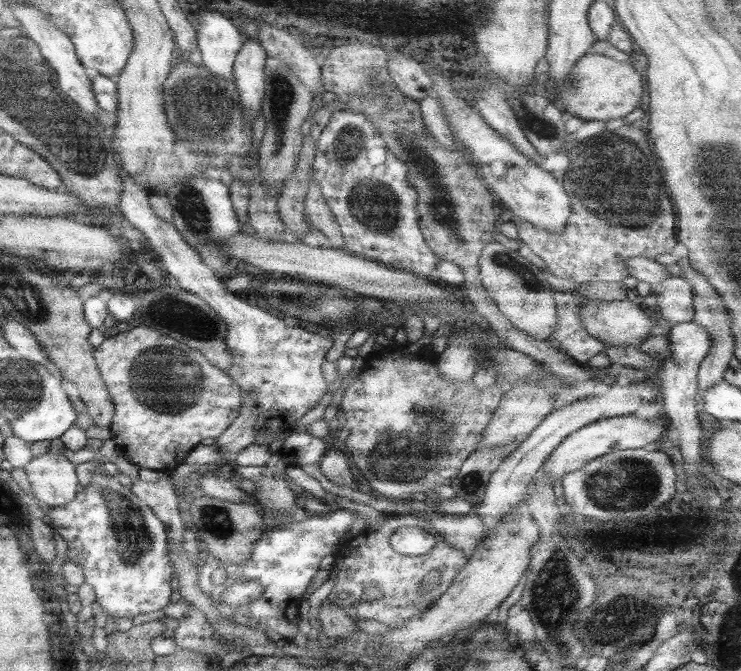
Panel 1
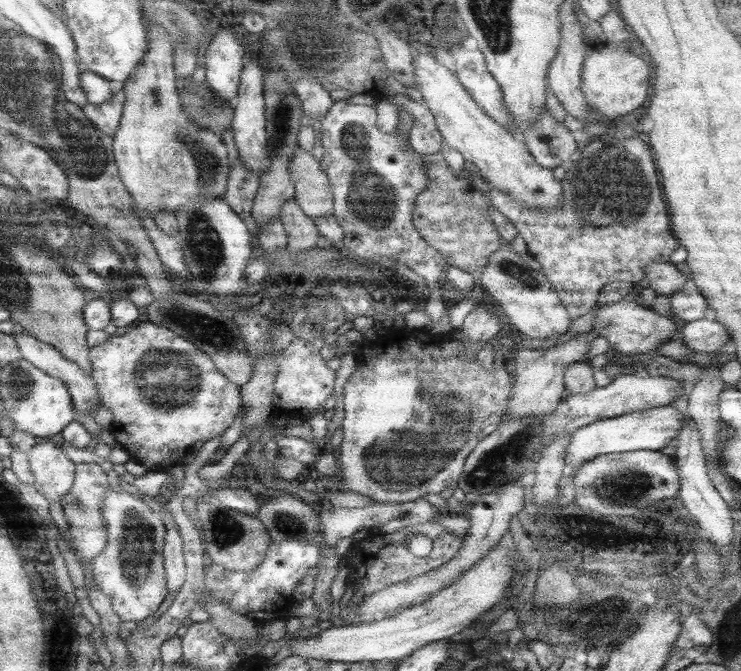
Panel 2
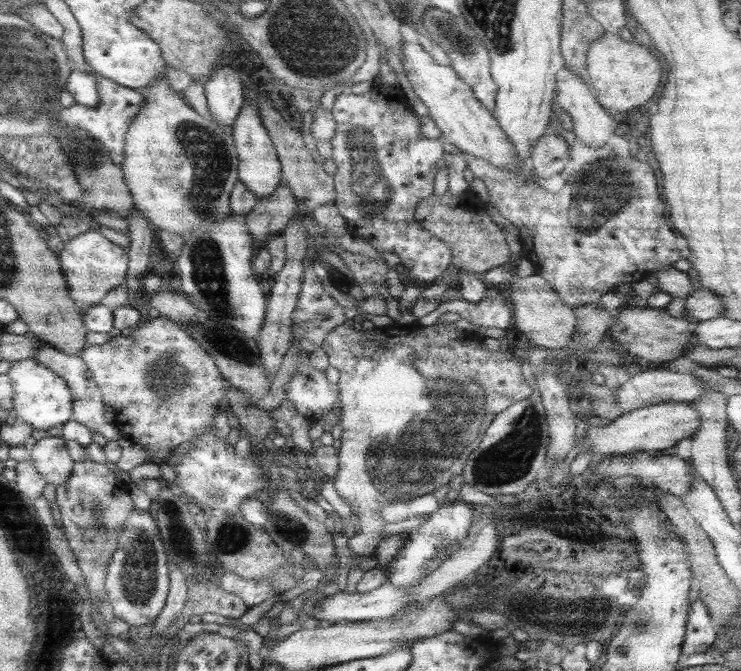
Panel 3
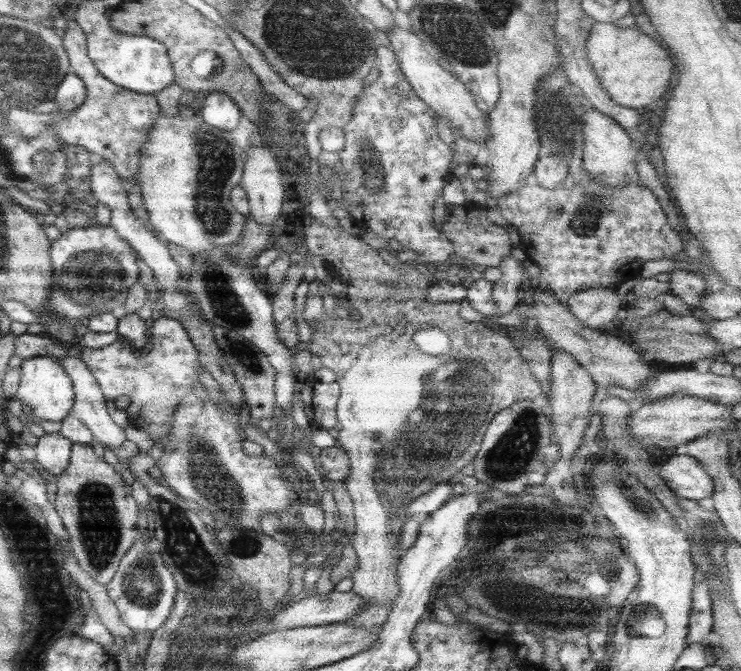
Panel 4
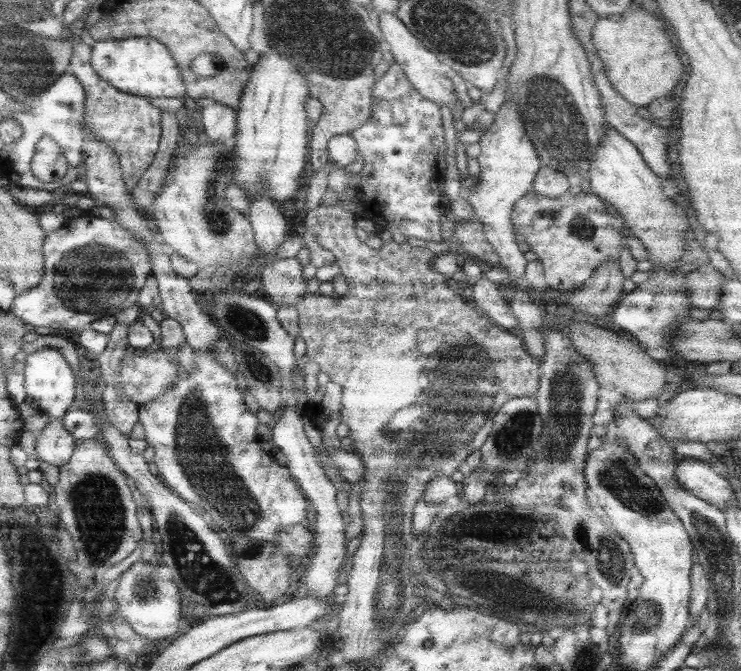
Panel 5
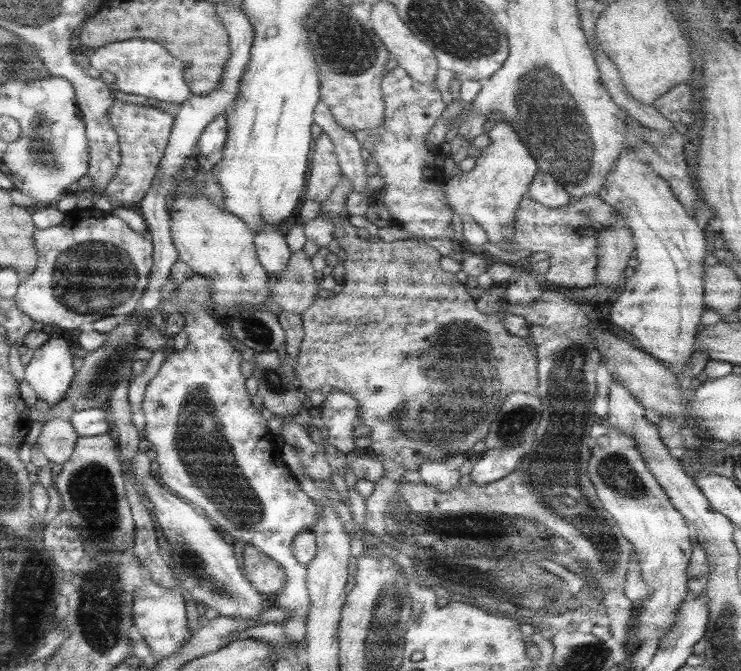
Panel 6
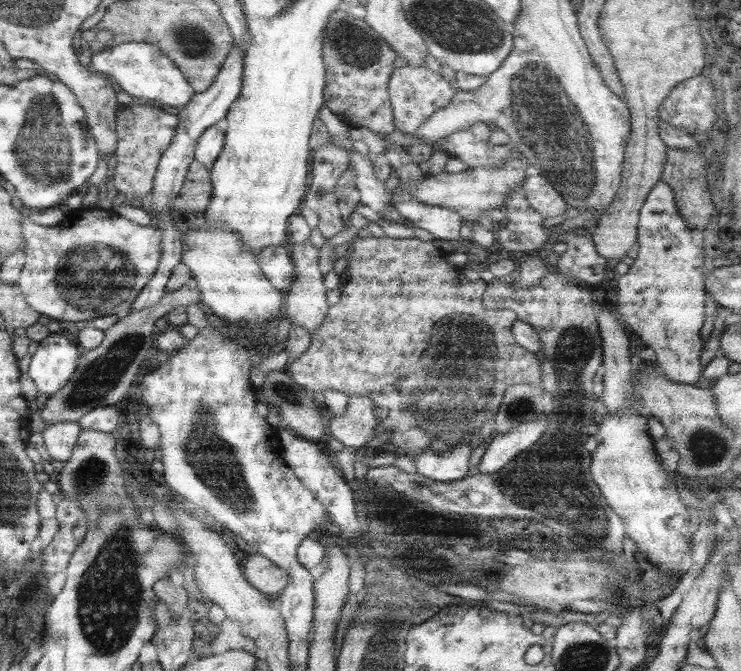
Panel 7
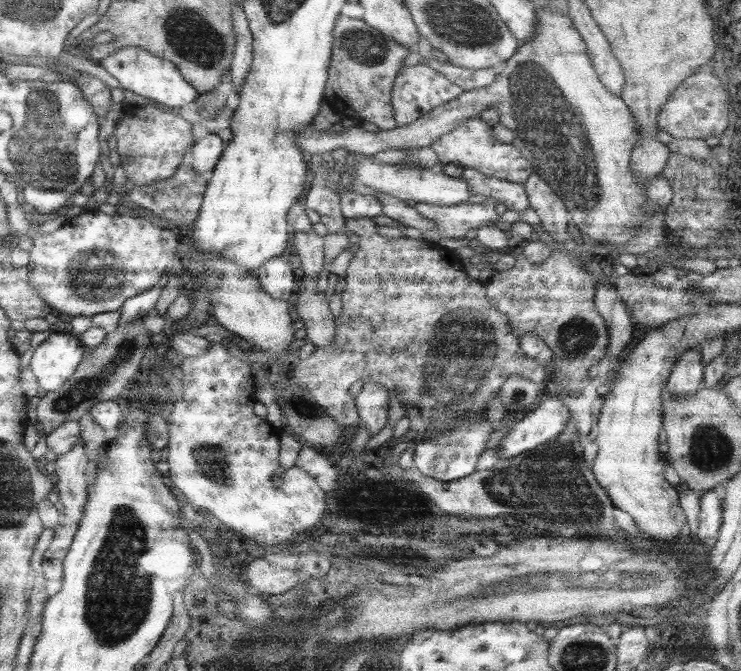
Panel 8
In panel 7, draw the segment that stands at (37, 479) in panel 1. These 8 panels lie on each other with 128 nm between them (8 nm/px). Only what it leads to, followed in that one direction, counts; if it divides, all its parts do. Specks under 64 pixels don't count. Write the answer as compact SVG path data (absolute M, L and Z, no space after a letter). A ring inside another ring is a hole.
M62 421L46 425L42 431L46 452L54 460L66 462L71 458L80 432L82 432L82 427L78 422Z

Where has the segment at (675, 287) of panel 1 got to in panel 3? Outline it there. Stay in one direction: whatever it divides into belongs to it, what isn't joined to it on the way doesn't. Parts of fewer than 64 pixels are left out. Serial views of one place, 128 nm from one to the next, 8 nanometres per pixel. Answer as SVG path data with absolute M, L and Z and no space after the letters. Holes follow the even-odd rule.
M698 285L688 298L684 298L684 303L684 315L690 314L696 320L705 321L723 317L725 312L722 297Z

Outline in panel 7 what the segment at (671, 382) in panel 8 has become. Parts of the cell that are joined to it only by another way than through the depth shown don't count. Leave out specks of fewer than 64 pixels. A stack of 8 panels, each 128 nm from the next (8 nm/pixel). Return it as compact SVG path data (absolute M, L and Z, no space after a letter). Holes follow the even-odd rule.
M659 181L650 190L650 193L645 199L642 208L640 208L638 223L638 257L634 259L634 263L630 265L630 269L628 272L626 272L625 275L618 276L615 279L616 289L614 292L617 294L617 300L613 303L615 311L619 315L620 321L622 321L622 325L624 325L630 333L637 334L638 338L640 338L642 344L644 344L646 348L651 348L654 350L654 354L656 354L654 368L658 374L662 374L662 376L666 376L668 380L672 380L672 382L678 382L678 384L696 384L702 372L702 362L700 362L700 355L704 343L701 340L701 334L699 332L701 331L702 326L704 326L704 320L707 317L705 314L706 308L704 301L707 292L705 290L705 280L702 271L706 256L705 249L702 248L702 245L698 246L698 244L696 244L692 239L692 229L686 225L686 220L680 216L678 208L675 206L673 191L670 189L670 186L664 184L664 182Z

